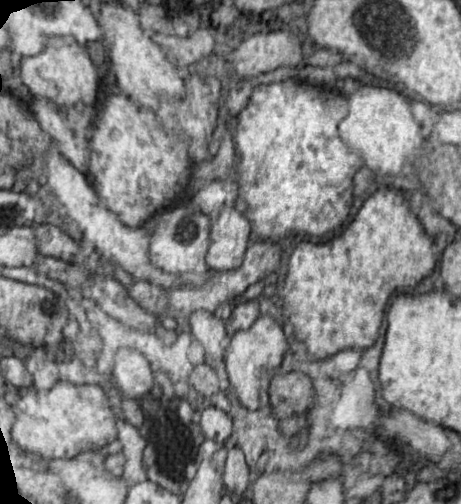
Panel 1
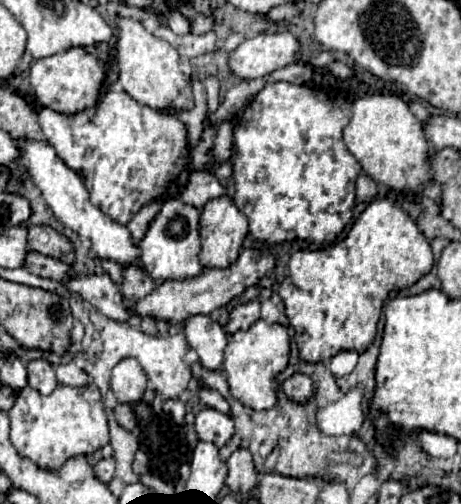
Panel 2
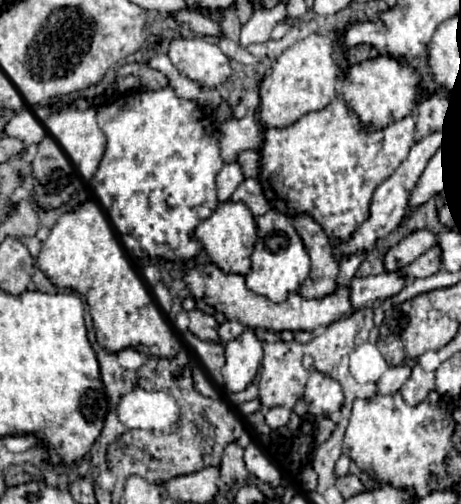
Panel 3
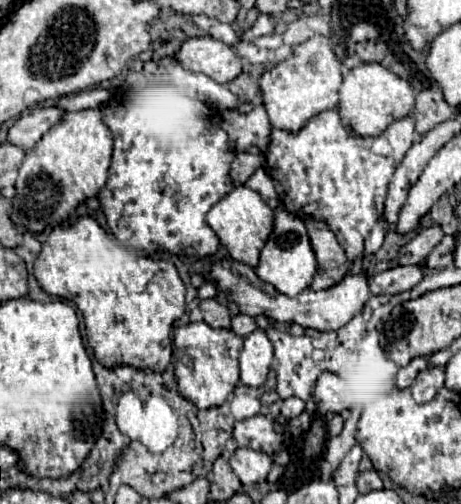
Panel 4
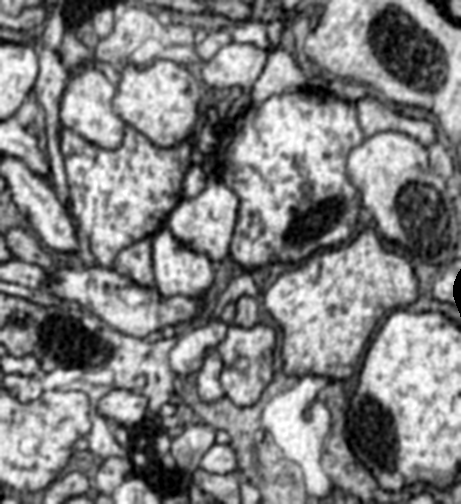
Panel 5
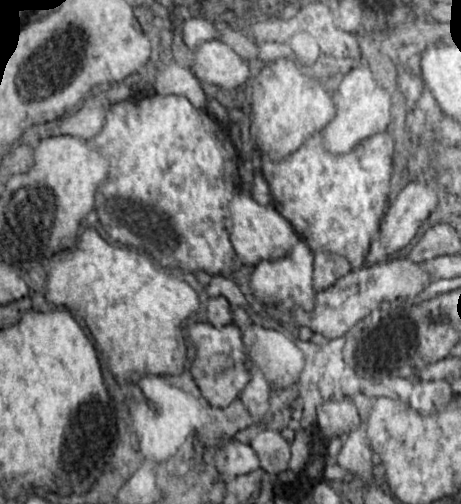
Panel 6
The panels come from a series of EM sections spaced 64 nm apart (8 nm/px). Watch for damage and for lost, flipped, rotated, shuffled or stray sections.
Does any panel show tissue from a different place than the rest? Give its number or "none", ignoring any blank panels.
none

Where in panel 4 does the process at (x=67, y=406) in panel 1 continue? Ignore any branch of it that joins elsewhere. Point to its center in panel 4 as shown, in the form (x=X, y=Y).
(x=429, y=449)

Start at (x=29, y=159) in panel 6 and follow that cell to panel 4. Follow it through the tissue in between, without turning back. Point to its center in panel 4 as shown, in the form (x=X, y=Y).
(x=9, y=157)

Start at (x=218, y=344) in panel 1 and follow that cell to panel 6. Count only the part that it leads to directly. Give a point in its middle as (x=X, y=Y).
(x=256, y=397)

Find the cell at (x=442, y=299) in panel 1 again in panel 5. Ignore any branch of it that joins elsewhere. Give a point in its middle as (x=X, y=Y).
(x=429, y=396)

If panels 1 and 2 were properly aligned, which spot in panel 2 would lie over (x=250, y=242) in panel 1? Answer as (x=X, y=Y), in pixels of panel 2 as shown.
(x=248, y=241)

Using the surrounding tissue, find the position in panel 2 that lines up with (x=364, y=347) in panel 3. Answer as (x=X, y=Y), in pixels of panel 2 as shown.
(x=89, y=341)

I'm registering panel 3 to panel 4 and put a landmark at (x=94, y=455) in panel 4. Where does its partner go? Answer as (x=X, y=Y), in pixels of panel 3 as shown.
(x=103, y=448)

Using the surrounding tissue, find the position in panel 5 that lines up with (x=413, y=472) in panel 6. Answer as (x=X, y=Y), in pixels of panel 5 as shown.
(x=32, y=457)

